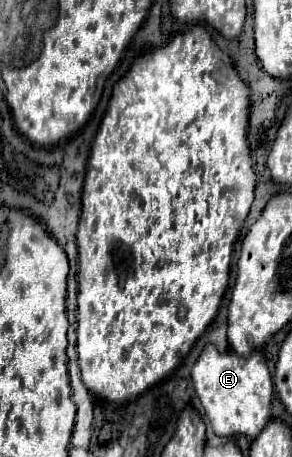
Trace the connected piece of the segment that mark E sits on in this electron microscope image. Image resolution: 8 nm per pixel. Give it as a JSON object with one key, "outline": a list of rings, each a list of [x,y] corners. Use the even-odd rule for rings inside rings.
{"outline":[[[208,344],[192,368],[192,382],[216,436],[246,434],[256,438],[272,418],[272,376],[260,350],[252,350],[252,354],[244,358],[232,350],[218,352],[212,344]]]}

